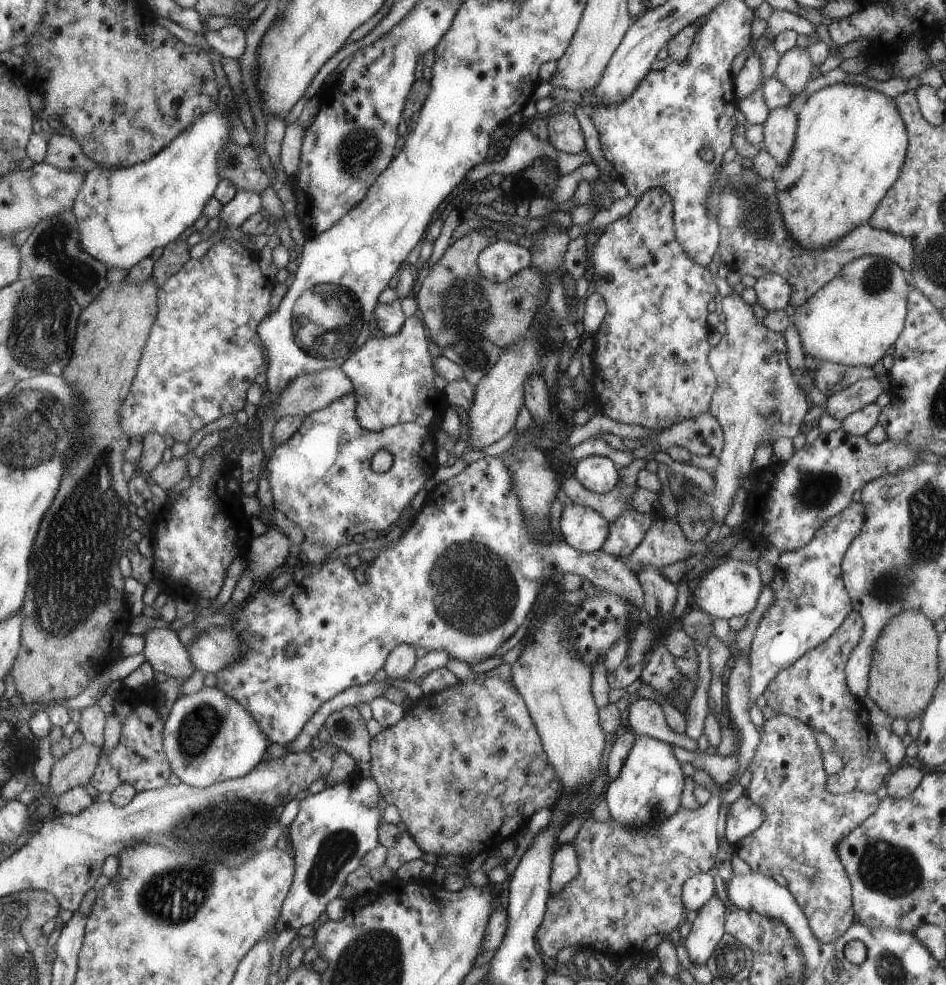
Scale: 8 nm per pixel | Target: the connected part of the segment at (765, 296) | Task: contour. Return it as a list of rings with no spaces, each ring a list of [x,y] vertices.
[[[779,274],[759,276],[752,288],[757,296],[757,304],[766,311],[785,309],[792,296],[792,284]]]

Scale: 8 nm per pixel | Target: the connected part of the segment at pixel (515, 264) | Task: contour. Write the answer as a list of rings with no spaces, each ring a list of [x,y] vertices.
[[[496,240],[481,252],[477,260],[481,273],[493,284],[503,282],[532,263],[531,252],[519,244]]]

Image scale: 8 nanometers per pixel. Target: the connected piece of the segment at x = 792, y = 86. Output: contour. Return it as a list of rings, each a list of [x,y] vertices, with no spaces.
[[[794,45],[780,56],[773,78],[777,78],[794,98],[806,88],[806,84],[811,80],[812,67],[806,48]]]

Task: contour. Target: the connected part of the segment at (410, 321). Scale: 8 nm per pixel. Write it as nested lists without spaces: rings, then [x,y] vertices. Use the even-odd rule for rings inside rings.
[[[417,313],[405,318],[400,331],[383,338],[369,338],[368,343],[362,348],[357,348],[353,356],[349,356],[344,364],[341,364],[341,371],[351,382],[356,396],[356,420],[361,428],[368,431],[381,431],[393,424],[413,422],[421,428],[434,430],[435,426],[439,428],[443,412],[450,406],[448,398],[445,397],[443,390],[434,388],[433,370],[431,370],[431,358],[427,352],[427,340],[425,340],[425,328],[421,320],[417,318]]]

